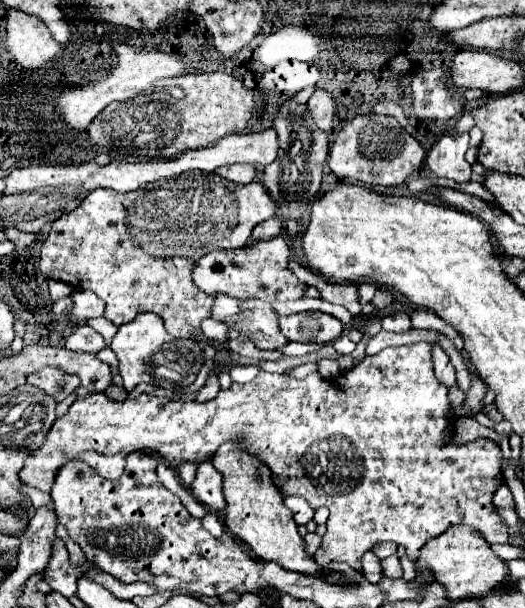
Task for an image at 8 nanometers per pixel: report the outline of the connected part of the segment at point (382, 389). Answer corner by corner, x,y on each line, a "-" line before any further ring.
427,342
399,346
399,348
385,348
385,350
381,350
375,356
365,356
365,360
361,364
357,364
353,370
341,372
335,380
325,380
319,374
309,374
305,380
297,380
297,378
289,378
287,374
259,372
247,384
233,382
231,388
221,390
217,394
217,398
213,398
209,402
181,402
181,400
173,402
171,398
163,398
163,396
155,396
155,394
139,394
137,398
127,398
123,402
117,402
117,400
107,398
105,394
89,394
87,398
75,400
71,404
69,412
63,418
55,420
53,428
49,430
49,436
47,436
45,444
37,452
33,452
33,454
27,456
25,466
19,472
19,476
21,476
21,480
27,486
33,486
33,488
37,488
41,492
49,492
51,486
53,486
53,480
55,480
57,472
61,470
61,466
67,464
67,460
81,460
81,462
89,464
99,476
109,478
109,480
117,480
123,474
125,458
127,458
129,452
143,450
143,452
149,452
149,454
159,454
161,458
165,458
171,464
171,468
177,468
183,462
193,462
193,464
207,462
207,460
211,460
215,456
215,452
219,450
221,444
225,444
225,442
237,442
243,450
247,450
249,454
257,456
263,464
267,464
267,468
271,472
271,480
273,480
273,484
279,488
279,492
283,496
303,496
303,498
307,498
307,502
311,504
311,508
327,506
331,510
331,516
327,520
327,534
323,536
321,548
313,556
319,566
327,566
331,562
345,562
353,570
363,572
361,565
363,554
367,550
371,550
377,542
383,542
383,540
391,540
395,544
405,546
407,558
409,560
417,560
419,552
427,544
427,540
443,534
453,524
469,524
469,526
477,528
489,544
509,544
509,530
507,530
507,526
503,524
501,516
495,512
495,506
493,506
493,494
495,494
497,486
501,486
505,482
503,470
501,470
501,466
503,466
501,448
493,440
485,438
479,438
475,442
469,442
469,444
461,446
461,444
457,444
455,436
449,436
449,438
445,436
445,428
451,424
451,418
447,418
447,412
449,412
447,392
449,392
449,388
435,378
431,350
431,344

